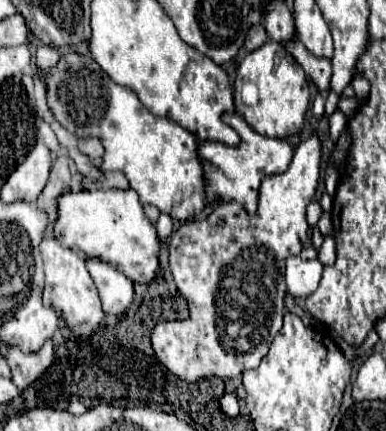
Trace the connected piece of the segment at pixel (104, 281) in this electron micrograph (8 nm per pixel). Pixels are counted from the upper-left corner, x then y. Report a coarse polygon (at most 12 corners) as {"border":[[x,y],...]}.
{"border":[[96,258],[86,268],[106,314],[124,316],[134,282]]}

